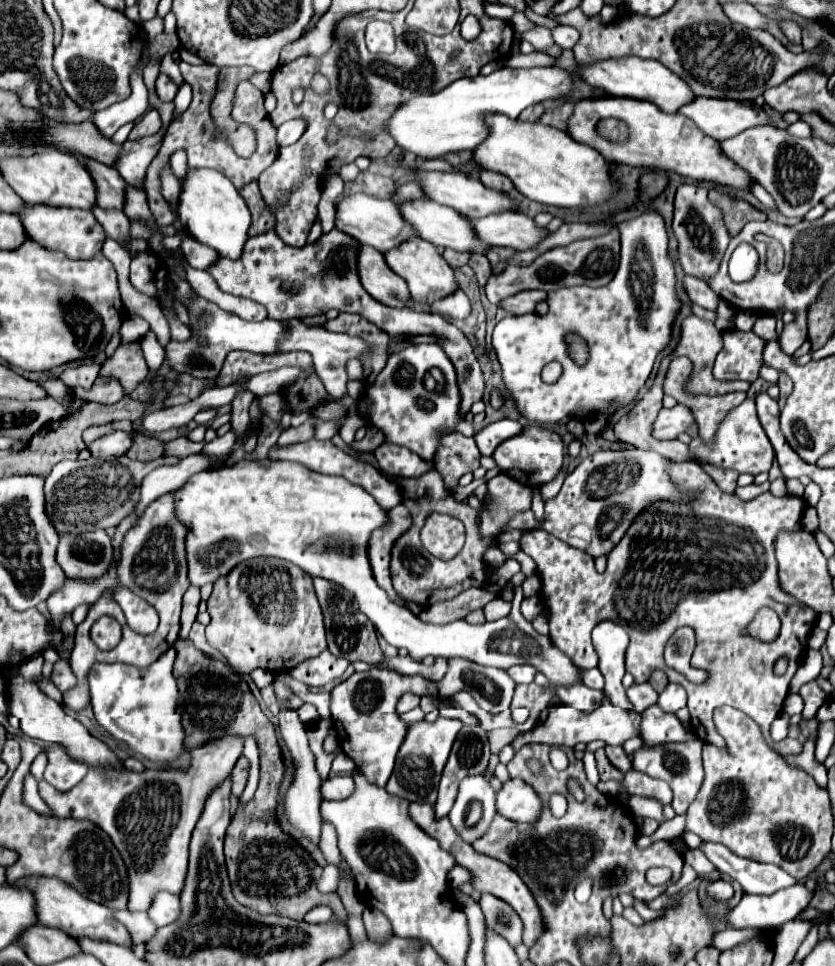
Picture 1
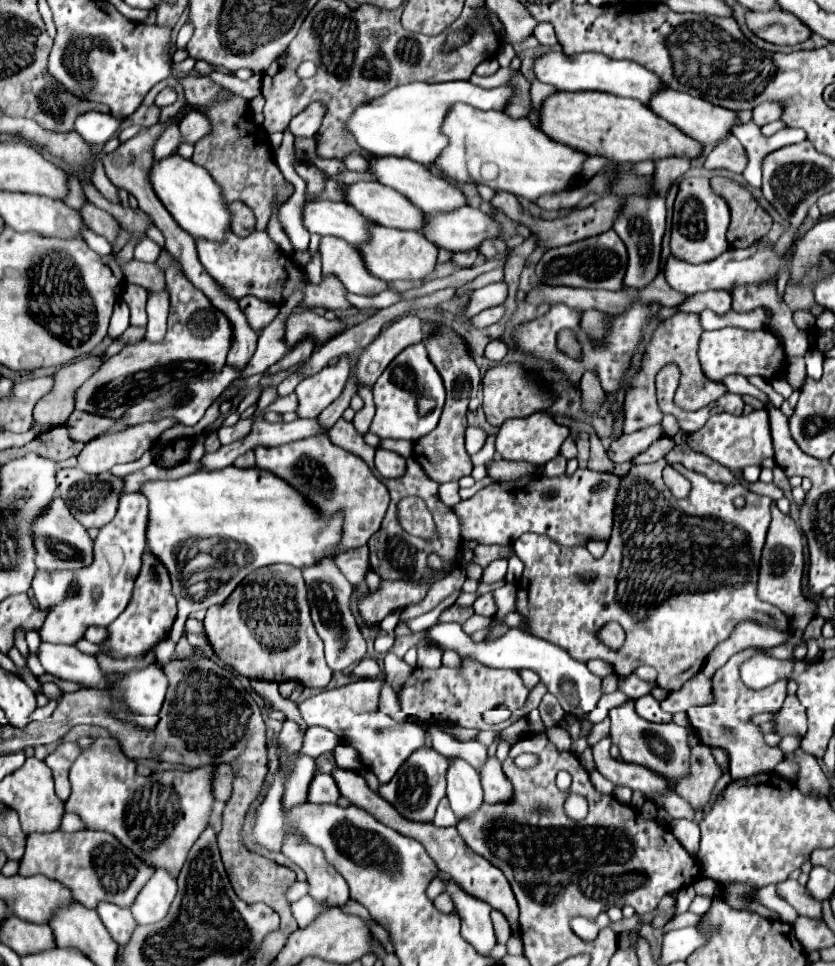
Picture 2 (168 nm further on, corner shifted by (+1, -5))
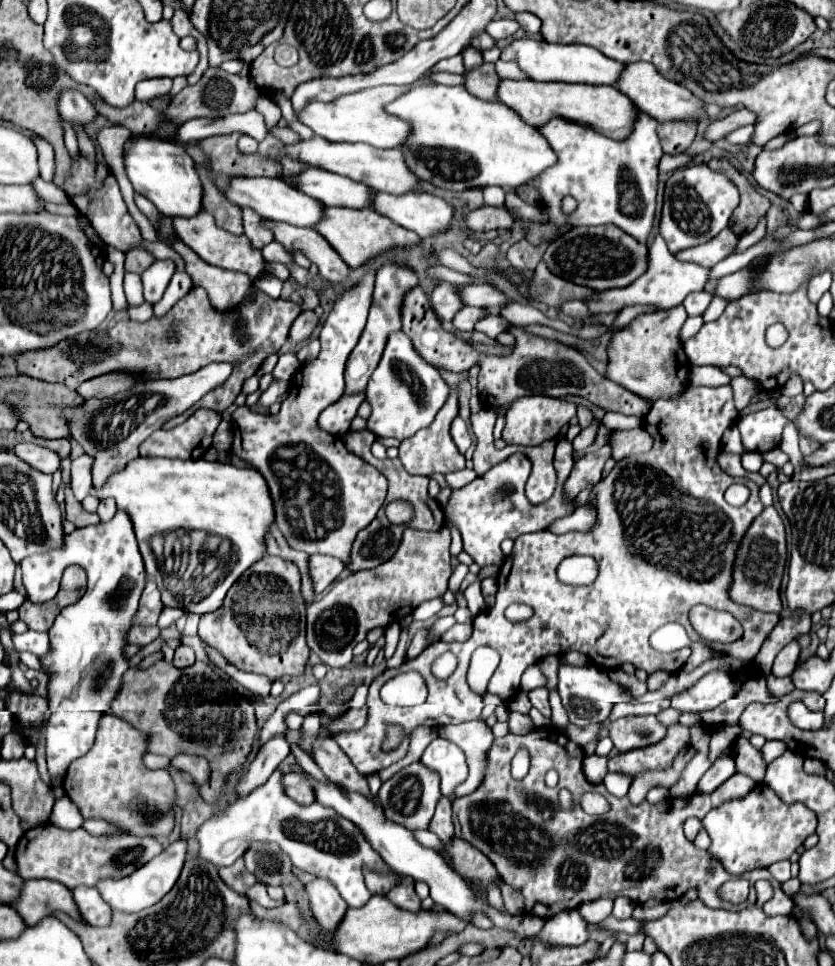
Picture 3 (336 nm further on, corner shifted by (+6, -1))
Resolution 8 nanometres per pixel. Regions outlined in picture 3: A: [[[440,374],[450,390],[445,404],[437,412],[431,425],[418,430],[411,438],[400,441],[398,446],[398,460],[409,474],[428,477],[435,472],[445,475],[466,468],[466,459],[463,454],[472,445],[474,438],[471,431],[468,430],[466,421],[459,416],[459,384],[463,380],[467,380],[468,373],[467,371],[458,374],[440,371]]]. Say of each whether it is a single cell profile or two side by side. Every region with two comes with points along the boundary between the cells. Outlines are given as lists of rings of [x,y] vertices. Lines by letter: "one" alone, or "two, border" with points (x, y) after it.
A: two, border (458, 416), (451, 421), (449, 433), (455, 447), (462, 454)

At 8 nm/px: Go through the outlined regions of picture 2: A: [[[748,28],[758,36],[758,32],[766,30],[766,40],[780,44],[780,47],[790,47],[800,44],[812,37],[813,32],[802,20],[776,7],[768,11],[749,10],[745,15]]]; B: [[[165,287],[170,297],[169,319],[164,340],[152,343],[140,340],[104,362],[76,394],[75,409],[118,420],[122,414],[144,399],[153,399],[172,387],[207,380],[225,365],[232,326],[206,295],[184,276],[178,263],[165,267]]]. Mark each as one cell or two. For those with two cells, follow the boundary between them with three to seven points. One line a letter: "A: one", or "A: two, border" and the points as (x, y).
A: one
B: one

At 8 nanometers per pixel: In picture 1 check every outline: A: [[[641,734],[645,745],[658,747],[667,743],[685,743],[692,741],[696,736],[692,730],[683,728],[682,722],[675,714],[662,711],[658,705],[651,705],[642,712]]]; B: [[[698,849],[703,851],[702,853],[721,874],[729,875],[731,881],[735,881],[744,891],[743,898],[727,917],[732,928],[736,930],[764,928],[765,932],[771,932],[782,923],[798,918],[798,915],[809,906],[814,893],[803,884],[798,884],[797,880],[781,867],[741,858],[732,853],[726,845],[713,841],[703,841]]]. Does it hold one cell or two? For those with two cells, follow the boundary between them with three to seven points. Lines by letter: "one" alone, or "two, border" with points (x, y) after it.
A: one
B: two, border (797, 883), (769, 894), (744, 894)

